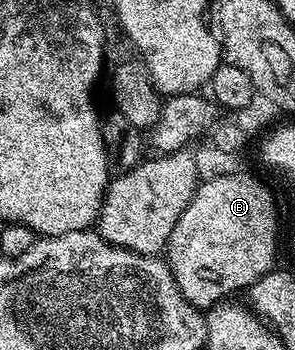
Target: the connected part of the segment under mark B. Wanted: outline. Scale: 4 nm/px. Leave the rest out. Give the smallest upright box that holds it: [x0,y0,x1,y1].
[165,172,279,308]

